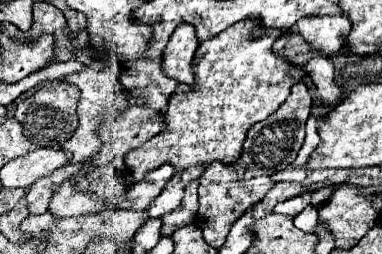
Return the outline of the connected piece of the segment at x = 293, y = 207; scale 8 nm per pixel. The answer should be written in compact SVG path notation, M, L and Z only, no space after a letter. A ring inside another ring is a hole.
M308 191L306 195L298 195L294 199L282 201L282 203L278 203L274 207L274 213L282 213L282 215L288 215L288 217L296 217L310 203L310 195L312 195L312 191Z

